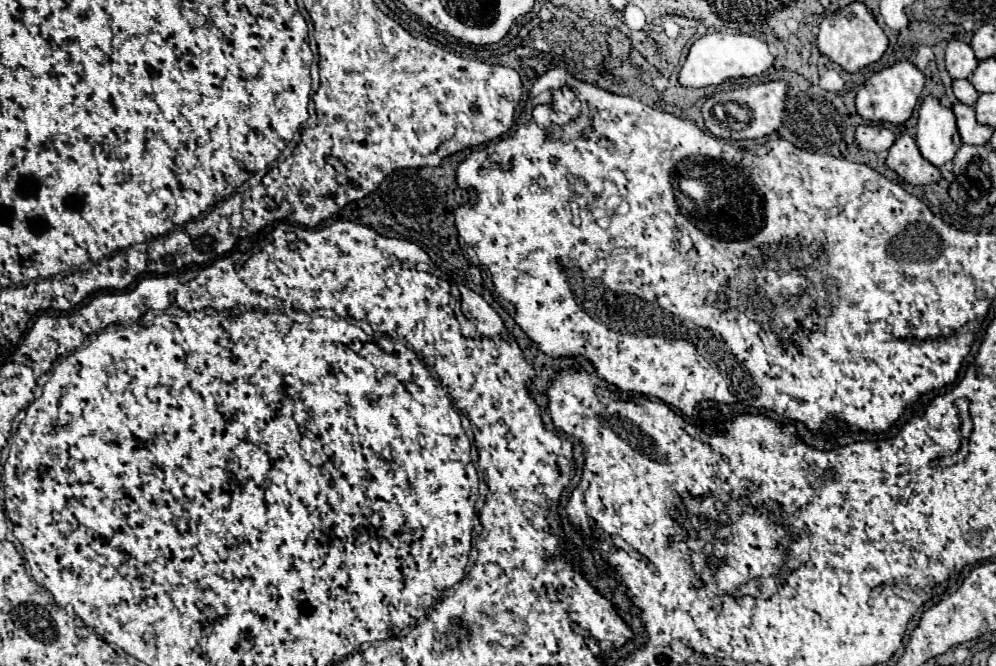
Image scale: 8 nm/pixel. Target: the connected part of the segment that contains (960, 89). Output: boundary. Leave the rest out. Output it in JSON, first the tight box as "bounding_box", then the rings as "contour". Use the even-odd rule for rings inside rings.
{"bounding_box":[954,78,978,106],"contour":[[[960,78],[960,80],[954,80],[954,96],[960,102],[972,106],[978,100],[978,90],[972,86],[972,82],[968,78]]]}

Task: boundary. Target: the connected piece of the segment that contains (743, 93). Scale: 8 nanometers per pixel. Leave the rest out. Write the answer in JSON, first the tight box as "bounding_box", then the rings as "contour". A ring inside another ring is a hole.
{"bounding_box":[702,78,790,140],"contour":[[[778,78],[772,82],[714,94],[702,106],[704,124],[714,136],[726,138],[726,140],[746,140],[746,138],[768,136],[776,132],[782,124],[782,110],[788,100],[788,88],[790,88],[788,80]]]}

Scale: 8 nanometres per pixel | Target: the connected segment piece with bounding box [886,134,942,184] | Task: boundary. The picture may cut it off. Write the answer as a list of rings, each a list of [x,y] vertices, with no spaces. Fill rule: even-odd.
[[[900,134],[896,138],[888,152],[886,164],[910,184],[932,184],[942,178],[942,170],[920,154],[916,140],[908,134]]]

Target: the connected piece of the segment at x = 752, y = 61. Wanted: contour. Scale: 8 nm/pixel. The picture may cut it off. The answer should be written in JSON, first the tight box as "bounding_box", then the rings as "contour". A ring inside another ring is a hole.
{"bounding_box":[680,34,776,88],"contour":[[[706,34],[698,38],[688,58],[680,70],[680,84],[692,86],[692,88],[704,88],[712,84],[720,84],[728,78],[742,78],[742,76],[758,76],[764,70],[768,70],[774,64],[776,56],[770,52],[768,44],[760,38],[748,36],[748,34]]]}

